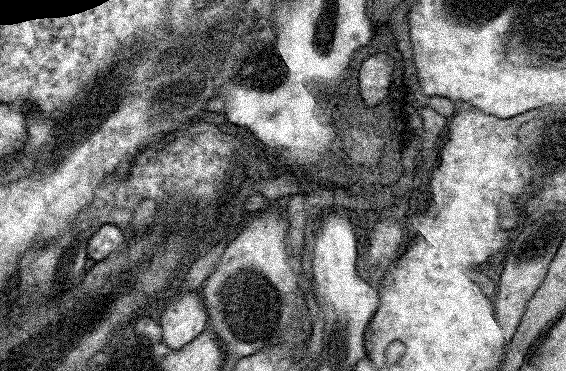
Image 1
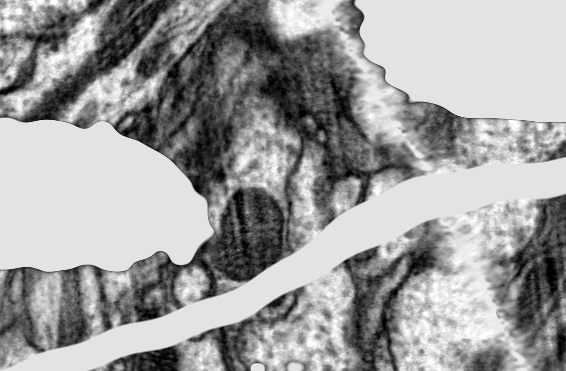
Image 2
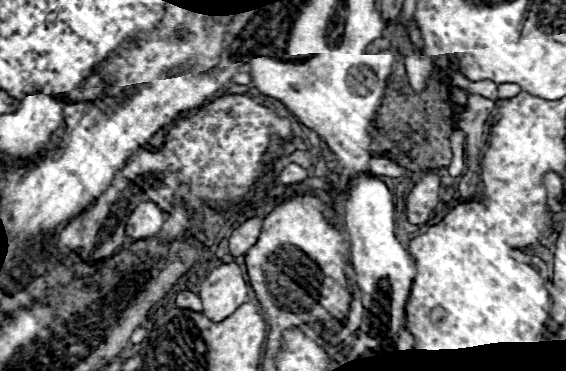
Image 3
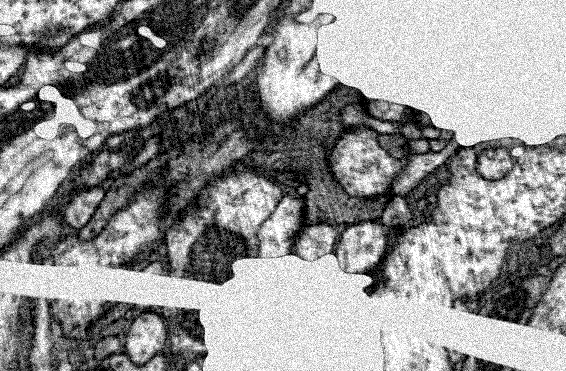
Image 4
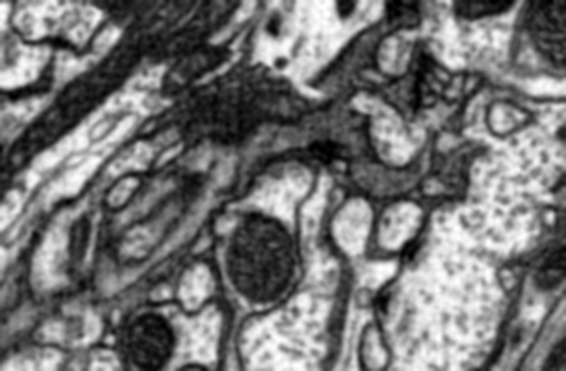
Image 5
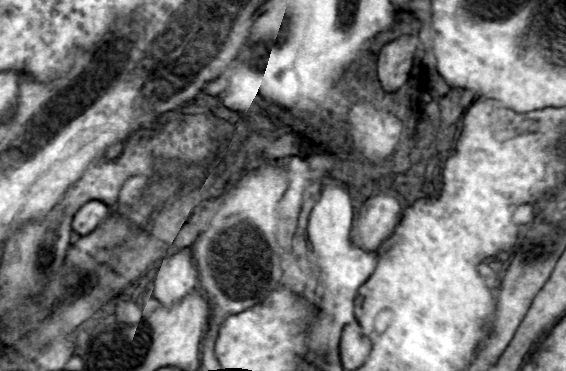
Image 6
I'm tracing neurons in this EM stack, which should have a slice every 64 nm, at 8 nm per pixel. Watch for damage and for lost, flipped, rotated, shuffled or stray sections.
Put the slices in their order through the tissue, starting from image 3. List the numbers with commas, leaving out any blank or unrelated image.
3, 1, 6, 5, 4, 2

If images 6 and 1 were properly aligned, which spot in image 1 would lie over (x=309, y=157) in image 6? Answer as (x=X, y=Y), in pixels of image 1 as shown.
(x=309, y=195)

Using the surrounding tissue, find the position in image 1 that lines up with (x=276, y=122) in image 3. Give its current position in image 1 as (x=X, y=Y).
(x=242, y=150)

